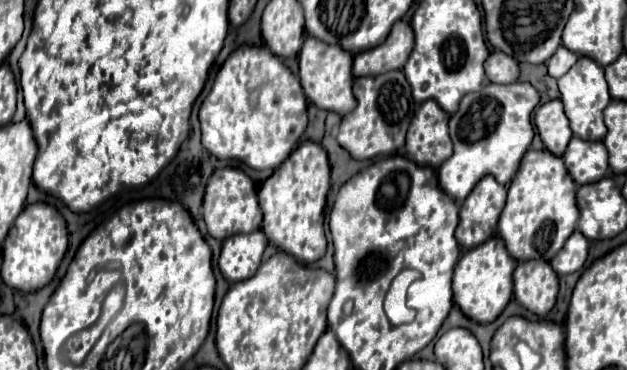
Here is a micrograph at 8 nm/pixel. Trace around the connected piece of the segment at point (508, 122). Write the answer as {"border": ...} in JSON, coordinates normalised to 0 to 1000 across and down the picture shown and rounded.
{"border":[[[823,222],[823,227],[775,227],[766,249],[753,249],[753,259],[740,259],[734,276],[734,297],[718,319],[718,373],[724,384],[724,416],[702,449],[699,486],[702,508],[715,519],[730,546],[740,546],[743,530],[753,519],[762,486],[785,470],[794,497],[813,497],[829,454],[833,422],[842,411],[852,346],[848,346],[848,303],[861,276],[858,243],[842,222]]]}

